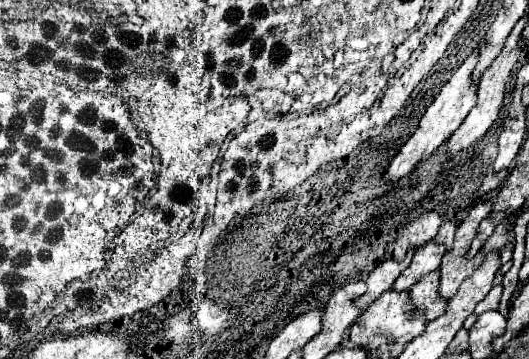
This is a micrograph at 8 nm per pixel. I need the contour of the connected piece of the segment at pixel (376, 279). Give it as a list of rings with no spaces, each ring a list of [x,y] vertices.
[[[408,251],[406,259],[402,263],[396,263],[394,259],[380,263],[370,273],[370,289],[366,289],[366,293],[356,299],[356,307],[364,311],[374,299],[378,299],[384,291],[388,291],[392,287],[392,283],[398,279],[398,275],[406,269],[406,265],[410,265],[410,257],[412,257],[412,251]]]

